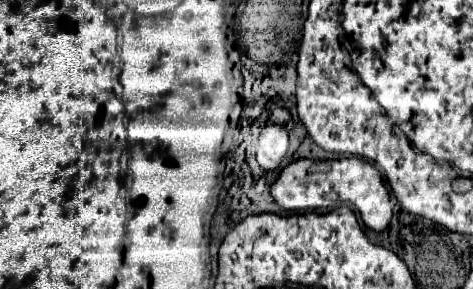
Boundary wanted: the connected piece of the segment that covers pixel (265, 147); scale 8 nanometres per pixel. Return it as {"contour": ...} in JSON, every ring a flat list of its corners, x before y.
{"contour":[[269,126,261,138,257,148,257,162,263,170,275,170,287,154,289,132,279,130,279,126]]}

